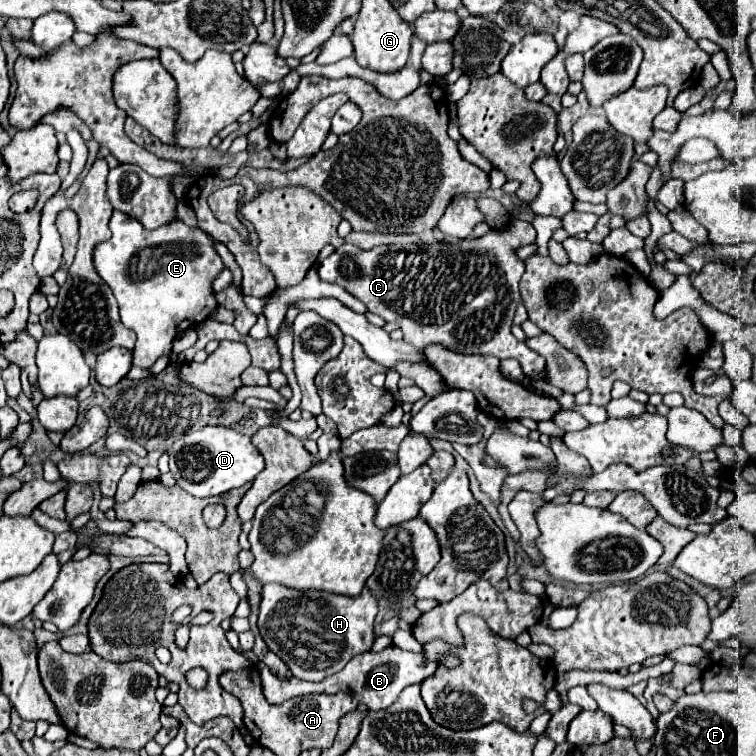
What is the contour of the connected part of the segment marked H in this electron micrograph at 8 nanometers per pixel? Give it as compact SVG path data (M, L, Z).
M264 585L260 593L258 631L272 653L276 653L294 677L324 681L340 671L354 655L372 649L378 599L364 589L358 597L332 595L324 591L288 591L280 585Z

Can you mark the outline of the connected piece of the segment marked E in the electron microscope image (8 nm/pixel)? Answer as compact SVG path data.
M114 211L110 229L112 237L96 247L96 271L112 289L120 307L122 323L138 335L134 365L148 369L158 357L172 351L176 335L206 321L218 307L212 281L226 265L214 249L214 237L180 219L148 231L138 219Z

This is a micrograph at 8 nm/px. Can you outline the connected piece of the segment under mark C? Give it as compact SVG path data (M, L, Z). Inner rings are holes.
M512 217L508 223L490 229L482 237L466 237L458 241L440 241L440 243L418 243L414 245L412 251L392 249L386 245L364 251L356 245L344 243L320 263L318 275L326 283L336 283L344 287L348 293L358 297L368 311L380 315L384 321L396 323L404 333L404 341L414 345L418 353L424 353L428 345L438 343L462 355L492 355L498 359L512 357L520 361L528 377L542 379L544 359L536 351L532 351L526 343L520 343L510 331L514 311L520 303L518 283L524 273L524 263L516 255L516 249L534 243L534 239L536 239L534 227L528 221Z

